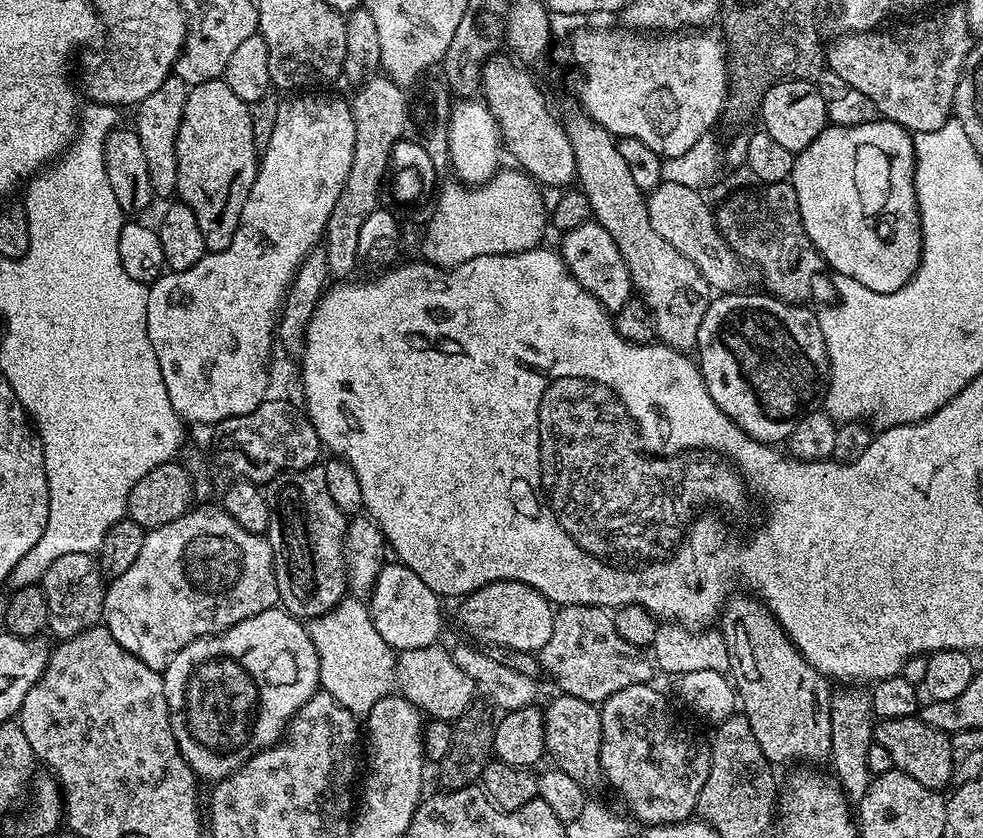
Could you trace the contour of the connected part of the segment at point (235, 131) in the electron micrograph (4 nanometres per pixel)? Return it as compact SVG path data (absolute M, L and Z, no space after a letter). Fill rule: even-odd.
M223 78L207 80L189 87L182 126L178 126L179 203L194 210L208 252L224 252L238 230L242 206L256 181L258 149L254 142L252 110L249 104Z

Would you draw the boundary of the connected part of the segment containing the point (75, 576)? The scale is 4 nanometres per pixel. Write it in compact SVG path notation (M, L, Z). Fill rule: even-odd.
M66 554L50 562L50 570L46 570L39 585L46 594L47 631L53 632L57 641L74 638L74 634L82 634L82 630L90 630L101 623L104 615L106 577L100 571L95 555Z

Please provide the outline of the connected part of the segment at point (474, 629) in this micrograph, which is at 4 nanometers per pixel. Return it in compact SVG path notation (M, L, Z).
M499 580L463 597L460 620L476 640L496 644L497 649L539 654L550 638L554 606L538 590L517 580Z

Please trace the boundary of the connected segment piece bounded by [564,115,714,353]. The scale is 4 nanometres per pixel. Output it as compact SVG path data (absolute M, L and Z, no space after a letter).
M580 116L566 120L564 129L570 138L570 146L574 146L576 180L589 198L591 215L595 223L601 224L606 234L614 238L614 246L618 246L628 267L633 289L639 299L646 302L654 318L659 343L691 353L696 346L698 330L702 330L702 318L706 318L708 304L714 298L714 290L698 266L674 250L674 246L670 246L670 242L666 242L666 238L650 224L645 189L634 183L622 154L618 154L616 140L605 128Z

